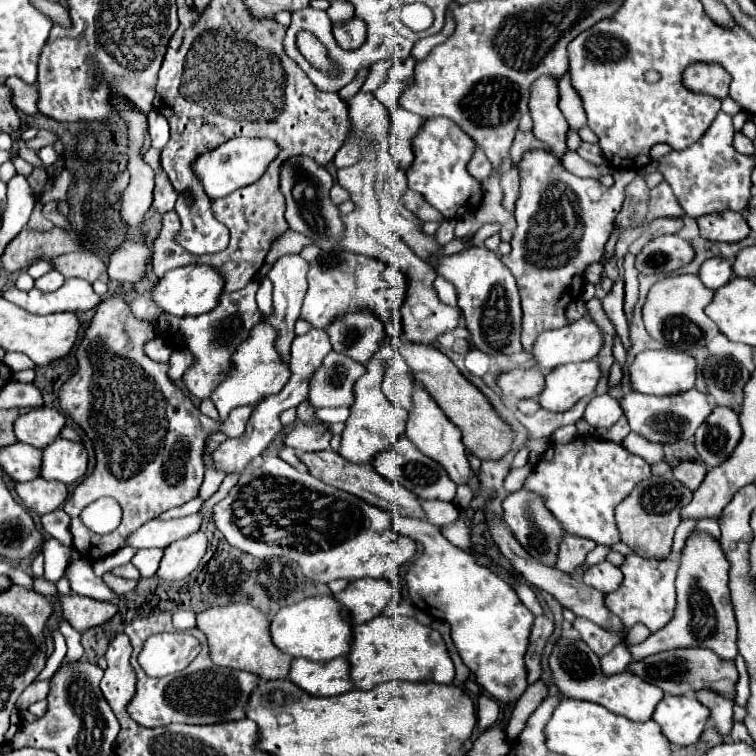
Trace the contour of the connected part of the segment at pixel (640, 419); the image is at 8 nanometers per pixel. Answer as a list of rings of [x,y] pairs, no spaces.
[[[694,388],[686,390],[682,394],[666,396],[666,398],[646,396],[646,394],[638,394],[638,392],[628,392],[620,400],[620,408],[622,408],[624,416],[628,418],[630,428],[636,434],[644,436],[650,442],[658,442],[658,444],[670,444],[670,442],[680,442],[680,440],[692,438],[694,432],[698,430],[698,426],[712,412],[712,404],[710,404],[708,396],[698,392],[698,390],[694,390]]]

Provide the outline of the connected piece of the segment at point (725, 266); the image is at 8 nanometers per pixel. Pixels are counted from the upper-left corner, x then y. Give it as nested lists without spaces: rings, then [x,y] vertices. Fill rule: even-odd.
[[[714,256],[708,258],[698,272],[698,278],[702,280],[702,284],[710,290],[718,290],[720,286],[724,286],[730,278],[732,278],[732,262],[728,258],[722,256]]]

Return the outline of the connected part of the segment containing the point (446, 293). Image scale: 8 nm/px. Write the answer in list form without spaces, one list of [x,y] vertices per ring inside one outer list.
[[[436,278],[434,288],[436,288],[438,296],[442,298],[442,302],[446,302],[446,304],[450,304],[450,306],[456,306],[458,292],[456,292],[456,286],[454,286],[452,282],[448,282],[446,278]]]

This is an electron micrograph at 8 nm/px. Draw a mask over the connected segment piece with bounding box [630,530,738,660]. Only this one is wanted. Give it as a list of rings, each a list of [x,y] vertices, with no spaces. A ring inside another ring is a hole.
[[[694,530],[684,544],[682,560],[676,578],[678,602],[674,618],[658,632],[650,634],[642,644],[630,646],[634,660],[644,660],[646,656],[658,654],[662,650],[674,650],[676,646],[706,646],[714,650],[724,660],[734,660],[738,654],[736,648],[736,616],[734,604],[728,588],[728,570],[730,562],[720,546],[720,542],[708,532]]]

